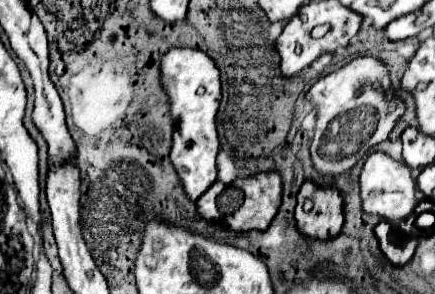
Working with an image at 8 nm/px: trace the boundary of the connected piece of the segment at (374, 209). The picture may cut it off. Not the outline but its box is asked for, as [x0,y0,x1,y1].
[361,152,417,222]

